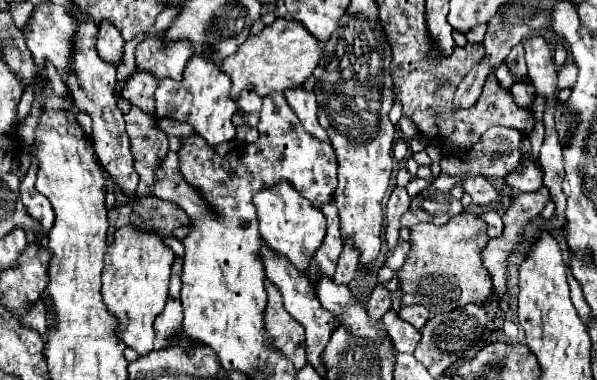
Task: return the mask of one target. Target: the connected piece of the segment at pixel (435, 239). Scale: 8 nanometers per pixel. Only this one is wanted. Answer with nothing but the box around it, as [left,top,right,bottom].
[397,212,491,314]

